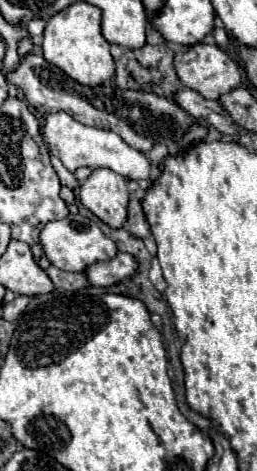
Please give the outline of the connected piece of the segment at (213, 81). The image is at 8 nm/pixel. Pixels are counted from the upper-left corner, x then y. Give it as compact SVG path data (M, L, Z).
M201 42L201 44L191 46L189 52L179 52L175 56L175 68L177 68L177 76L185 88L195 90L203 98L209 98L209 100L219 100L219 96L241 86L239 66L219 46L213 46L213 44Z

